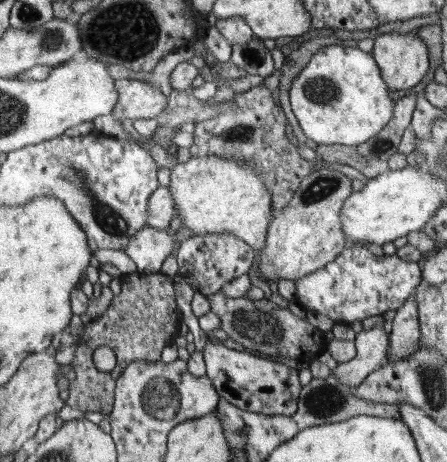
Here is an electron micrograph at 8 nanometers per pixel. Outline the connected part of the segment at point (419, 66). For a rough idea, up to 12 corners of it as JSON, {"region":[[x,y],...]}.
{"region":[[415,31],[377,36],[371,54],[388,90],[408,90],[430,70]]}

